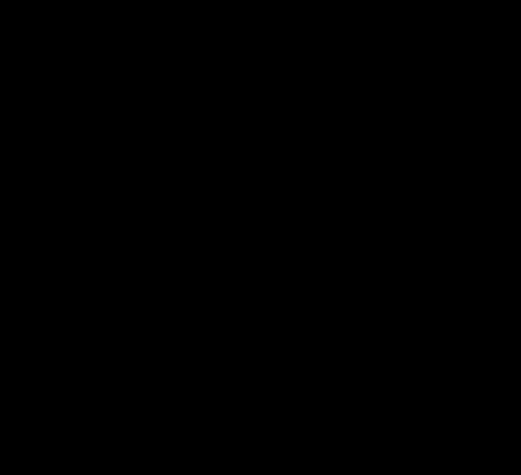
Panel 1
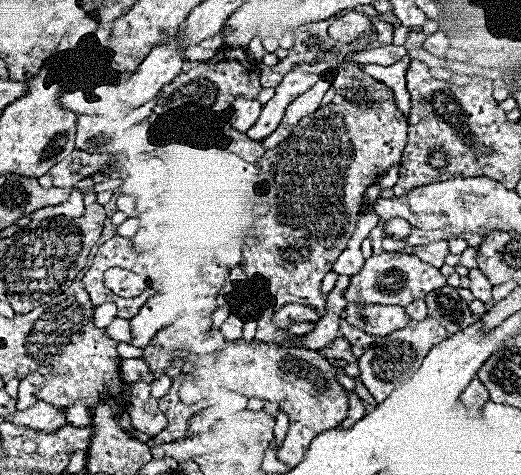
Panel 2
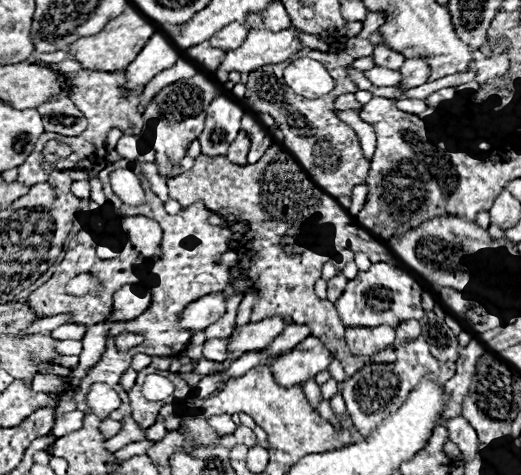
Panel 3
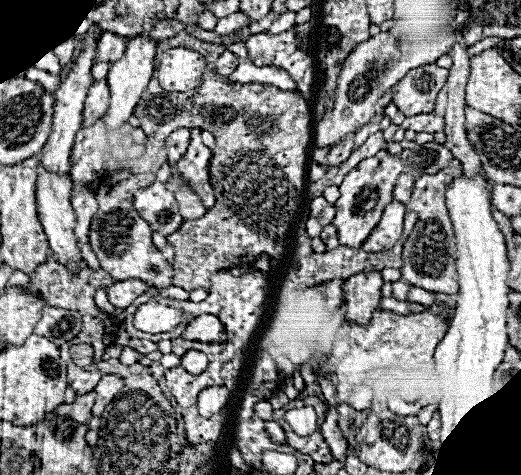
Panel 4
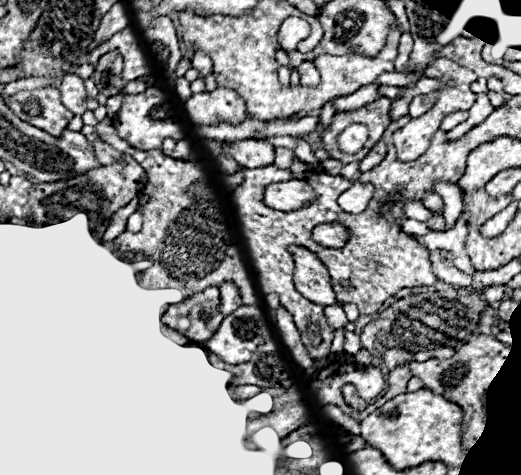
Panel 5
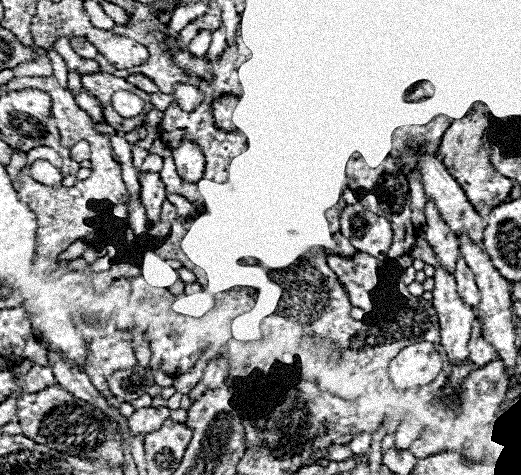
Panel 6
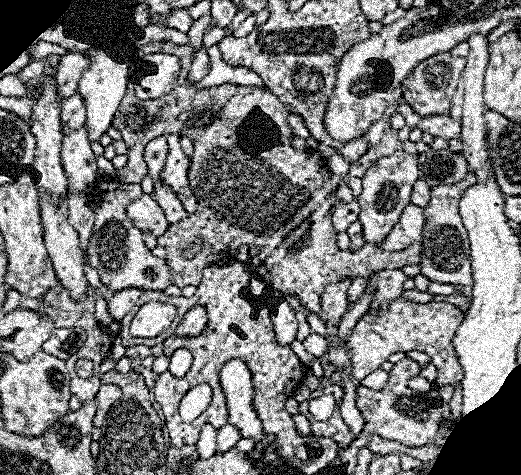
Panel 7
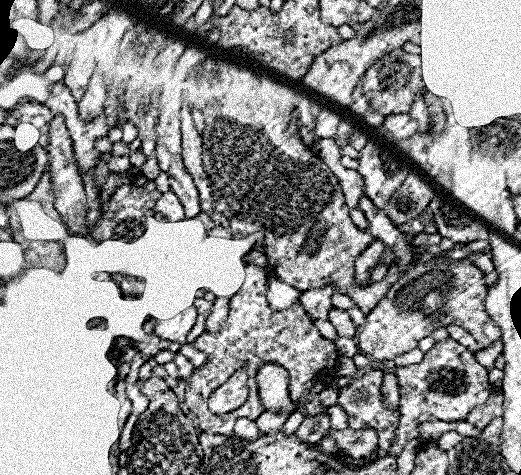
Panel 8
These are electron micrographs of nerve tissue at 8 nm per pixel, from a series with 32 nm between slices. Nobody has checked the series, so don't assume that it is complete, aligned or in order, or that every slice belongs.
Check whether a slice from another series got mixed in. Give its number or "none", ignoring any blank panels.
none

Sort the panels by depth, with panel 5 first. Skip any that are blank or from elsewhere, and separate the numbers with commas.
5, 6, 3, 4, 7, 2, 8

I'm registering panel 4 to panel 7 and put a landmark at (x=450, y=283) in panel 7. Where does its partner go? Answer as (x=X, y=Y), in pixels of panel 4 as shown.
(x=432, y=291)

